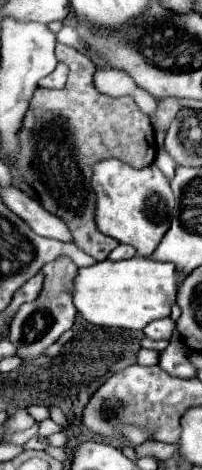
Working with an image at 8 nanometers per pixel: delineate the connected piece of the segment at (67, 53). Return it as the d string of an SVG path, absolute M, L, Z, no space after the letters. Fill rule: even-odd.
M62 43L56 45L56 57L60 63L66 63L70 67L68 73L68 81L62 89L36 89L30 101L30 109L28 115L24 119L24 149L22 149L22 159L20 163L26 165L26 179L28 183L36 189L40 203L52 211L54 215L58 215L70 229L74 243L84 249L88 255L92 255L96 261L104 261L108 257L108 253L118 245L116 239L102 235L96 229L94 223L94 191L90 187L90 177L92 177L92 165L100 159L106 157L116 157L128 165L132 165L134 169L142 169L148 167L154 161L156 155L156 135L154 129L150 125L148 115L144 115L138 105L134 103L132 97L108 97L96 91L94 83L92 83L92 75L94 75L94 65L88 57L84 57L82 53L78 53L74 47L66 47ZM38 139L38 151L34 151L34 141Z

